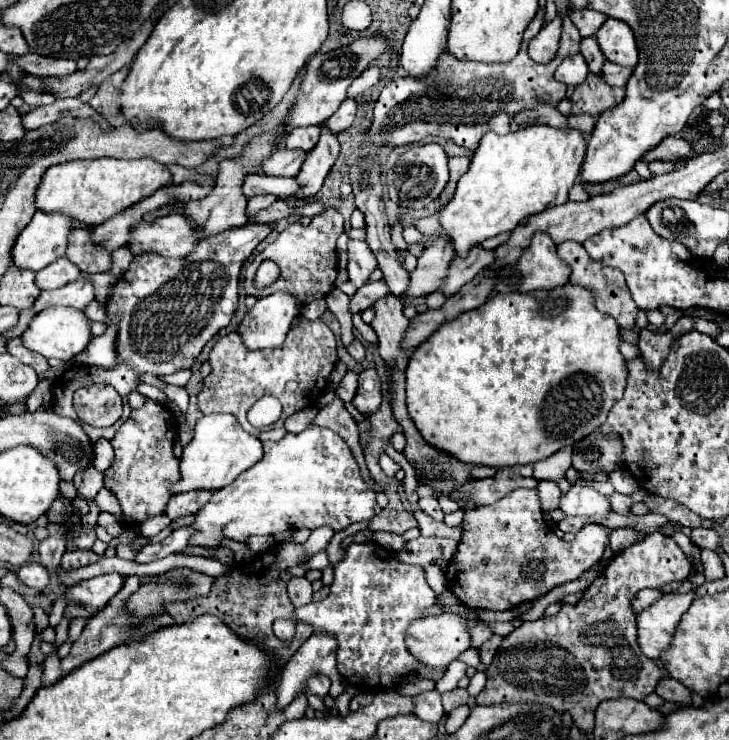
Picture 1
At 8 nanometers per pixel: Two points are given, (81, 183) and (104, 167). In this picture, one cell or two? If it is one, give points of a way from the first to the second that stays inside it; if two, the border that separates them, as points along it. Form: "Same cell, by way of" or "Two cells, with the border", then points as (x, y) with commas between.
Same cell, by way of (93, 176)

